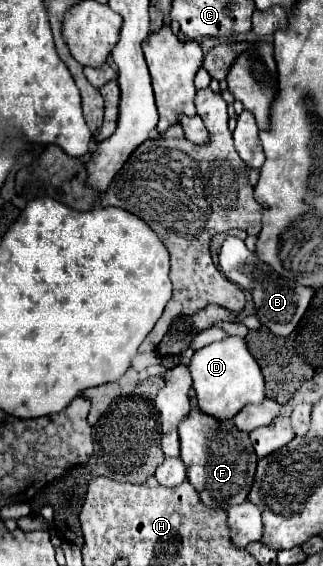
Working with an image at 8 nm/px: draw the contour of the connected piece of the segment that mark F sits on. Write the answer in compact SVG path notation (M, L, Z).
M192 409L178 427L180 459L186 465L188 481L198 491L202 503L210 509L244 503L254 483L258 457L252 449L248 433L238 431L232 421L216 421L214 417Z

